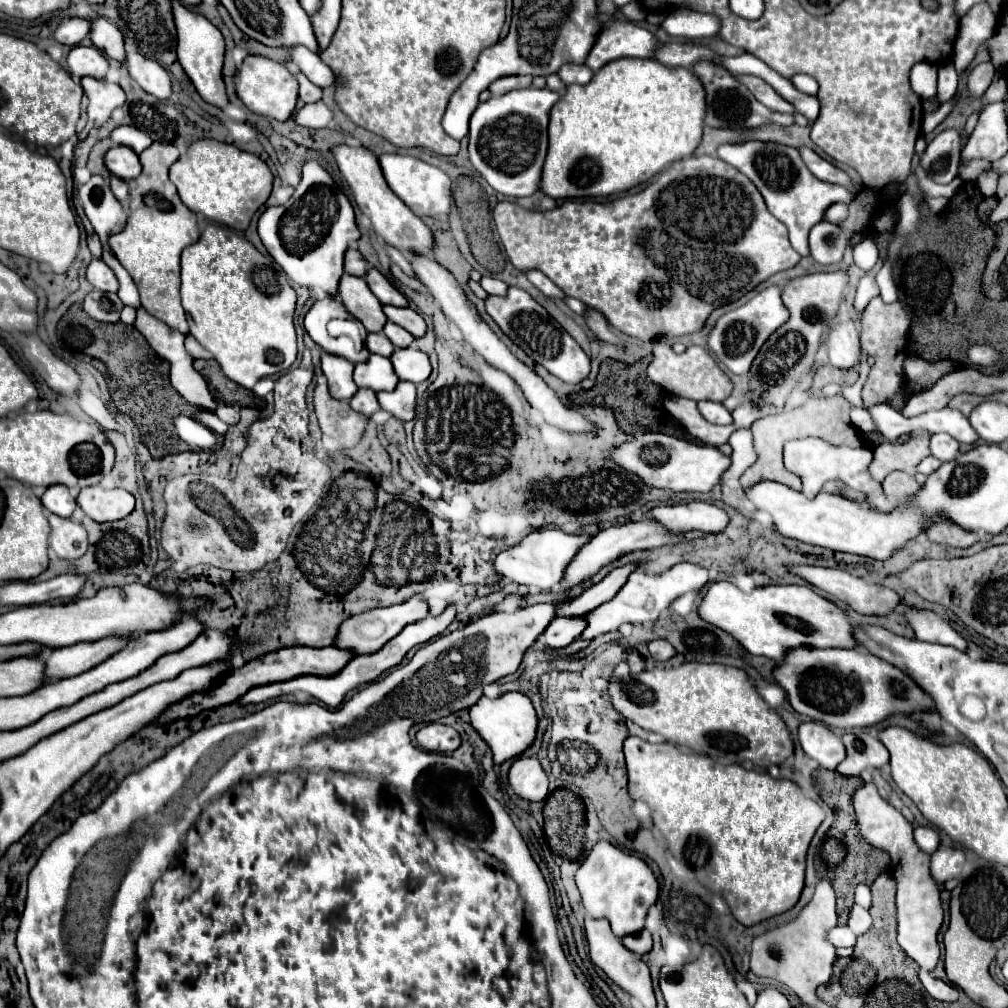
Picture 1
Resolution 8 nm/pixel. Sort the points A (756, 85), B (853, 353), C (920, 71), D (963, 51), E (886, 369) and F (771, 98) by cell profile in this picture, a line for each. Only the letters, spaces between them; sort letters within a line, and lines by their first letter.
A F
B
C
D
E

